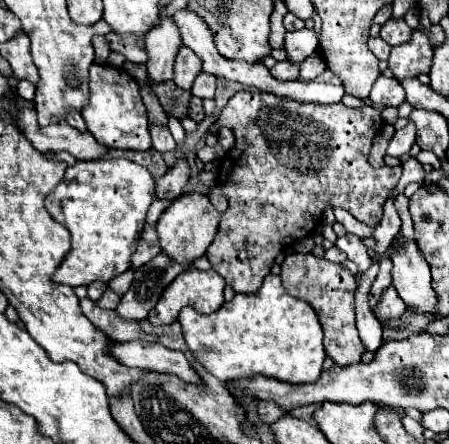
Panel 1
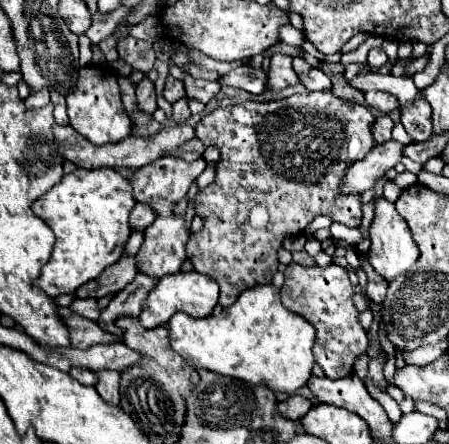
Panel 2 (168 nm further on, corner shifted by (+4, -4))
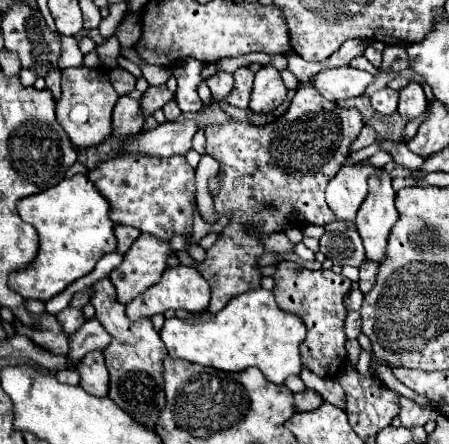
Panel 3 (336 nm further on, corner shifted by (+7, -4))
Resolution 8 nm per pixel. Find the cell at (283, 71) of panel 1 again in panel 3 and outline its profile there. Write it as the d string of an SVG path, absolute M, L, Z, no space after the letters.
M216 73L206 83L208 83L210 91L212 91L212 97L214 99L222 99L222 97L226 97L232 91L234 77L230 73Z

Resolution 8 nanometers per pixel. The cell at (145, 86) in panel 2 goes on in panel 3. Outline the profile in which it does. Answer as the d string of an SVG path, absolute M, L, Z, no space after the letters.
M120 97L112 111L112 137L128 137L140 133L144 115L140 111L140 101L132 97Z

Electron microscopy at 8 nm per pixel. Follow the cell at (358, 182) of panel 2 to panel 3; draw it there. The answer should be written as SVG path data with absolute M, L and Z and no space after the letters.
M348 165L342 167L338 175L328 183L326 201L336 221L348 225L356 219L356 211L360 209L368 193L368 175L372 175L372 171L378 169L376 167L356 169L356 165Z

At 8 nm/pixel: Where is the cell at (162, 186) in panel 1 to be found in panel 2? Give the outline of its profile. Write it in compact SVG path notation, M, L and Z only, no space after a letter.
M135 203L133 211L131 211L131 227L141 231L145 227L149 227L155 221L157 213L153 211L153 207L149 203Z

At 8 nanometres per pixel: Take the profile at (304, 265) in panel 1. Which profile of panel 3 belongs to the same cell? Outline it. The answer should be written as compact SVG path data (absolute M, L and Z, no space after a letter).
M280 261L274 273L274 295L278 305L298 315L308 333L300 345L300 359L306 369L310 369L318 377L336 377L338 371L346 365L346 335L344 335L344 319L348 315L344 307L344 295L350 291L350 281L342 275L336 275L326 269L310 271L292 261Z

